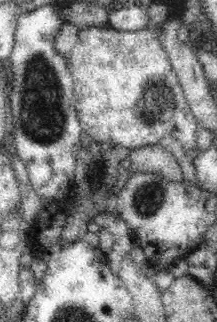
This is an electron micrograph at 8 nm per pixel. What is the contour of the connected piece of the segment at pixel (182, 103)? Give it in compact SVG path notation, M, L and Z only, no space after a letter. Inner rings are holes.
M103 26L80 29L79 39L67 62L74 79L77 115L82 129L91 135L92 141L107 141L115 147L132 150L159 144L162 137L173 137L181 143L186 156L191 157L198 150L196 117L183 94L183 86L177 79L167 52L151 29L115 31Z

